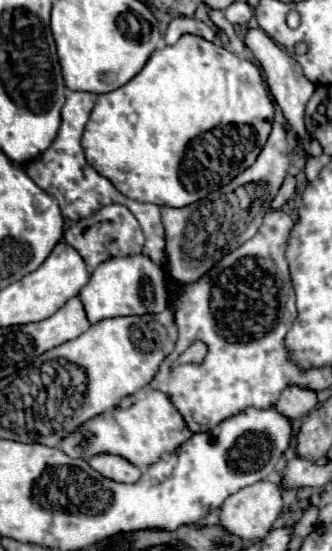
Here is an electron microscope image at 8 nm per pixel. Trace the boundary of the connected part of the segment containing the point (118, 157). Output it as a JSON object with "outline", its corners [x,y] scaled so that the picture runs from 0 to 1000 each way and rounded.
{"outline":[[[551,62],[533,80],[467,91],[431,127],[377,156],[292,178],[250,240],[250,272],[262,294],[383,359],[551,377],[605,363],[611,348],[678,338],[768,294],[816,240],[822,211],[810,160],[762,113],[605,65]]]}

